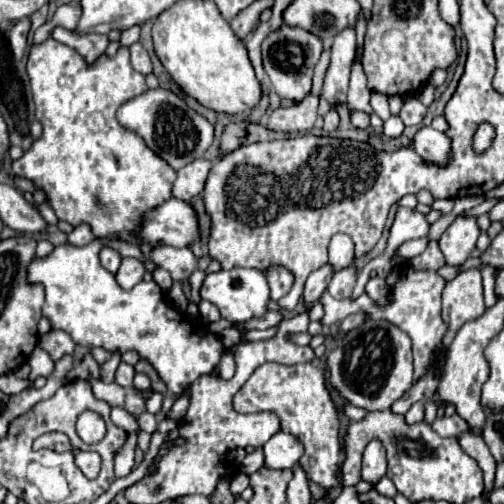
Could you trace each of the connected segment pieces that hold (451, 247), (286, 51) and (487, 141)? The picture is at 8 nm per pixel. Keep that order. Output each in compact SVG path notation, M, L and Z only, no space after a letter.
M458 216L438 240L438 246L444 254L444 262L448 266L464 264L470 258L470 252L476 248L478 236L480 236L480 230L476 226L476 218Z
M282 24L280 30L272 32L262 42L262 58L264 58L264 70L280 98L290 100L304 100L304 96L310 94L312 86L312 72L322 54L322 40L312 36L310 32L304 32L302 28L292 28Z
M482 124L474 134L474 150L484 152L486 148L490 148L492 138L494 138L494 128L490 124Z

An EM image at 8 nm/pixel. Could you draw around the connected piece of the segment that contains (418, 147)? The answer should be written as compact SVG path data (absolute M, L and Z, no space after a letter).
M422 126L412 140L412 148L426 160L438 166L446 166L450 158L450 140L434 130L432 126Z

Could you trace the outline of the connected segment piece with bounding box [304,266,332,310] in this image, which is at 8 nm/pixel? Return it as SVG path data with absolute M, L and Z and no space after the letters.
M322 266L316 272L312 272L306 280L306 288L304 288L304 302L306 302L306 310L312 308L314 302L320 300L320 296L324 294L328 280L332 278L332 268L330 266Z

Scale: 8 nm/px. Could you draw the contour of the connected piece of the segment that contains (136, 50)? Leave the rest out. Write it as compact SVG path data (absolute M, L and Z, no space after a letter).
M140 42L132 44L130 46L130 60L132 60L132 68L140 74L150 74L152 72L152 64L150 64L150 58L148 58L148 52L142 48Z

